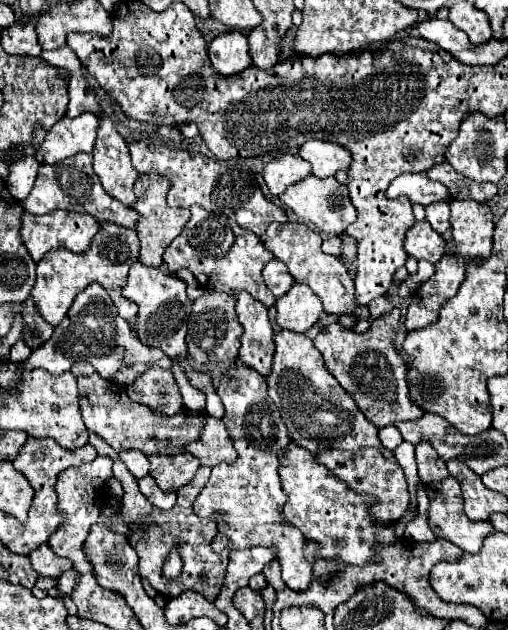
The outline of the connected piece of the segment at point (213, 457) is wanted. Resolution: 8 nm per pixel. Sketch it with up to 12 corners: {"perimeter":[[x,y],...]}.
{"perimeter":[[205,414],[201,440],[187,450],[211,468],[237,452],[223,420]]}

